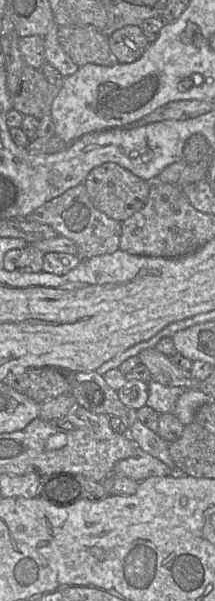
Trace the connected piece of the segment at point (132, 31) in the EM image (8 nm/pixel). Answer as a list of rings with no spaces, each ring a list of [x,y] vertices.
[[[124,26],[108,36],[109,49],[115,61],[129,64],[138,60],[149,46],[140,26]]]

